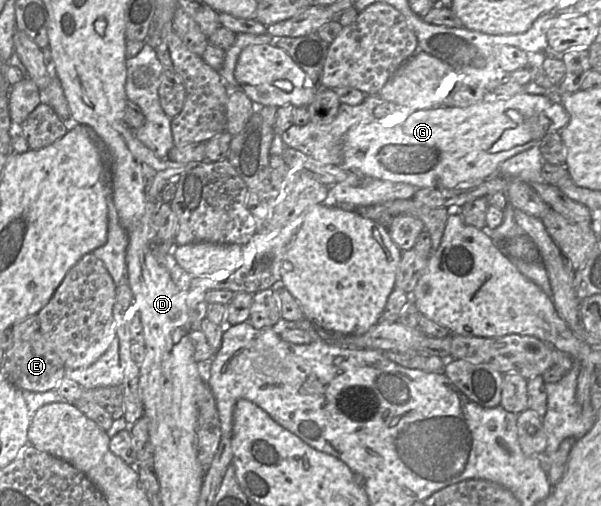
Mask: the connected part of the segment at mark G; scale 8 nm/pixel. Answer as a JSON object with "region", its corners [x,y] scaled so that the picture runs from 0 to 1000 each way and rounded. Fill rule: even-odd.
{"region":[[[867,180],[855,188],[805,188],[800,196],[790,196],[789,202],[780,202],[779,209],[729,209],[715,215],[691,217],[674,225],[669,239],[649,247],[634,247],[629,241],[621,241],[609,247],[596,247],[581,257],[574,269],[569,289],[569,326],[582,340],[591,340],[606,352],[626,352],[649,358],[667,358],[697,370],[729,370],[729,368],[755,368],[762,362],[807,352],[825,344],[832,324],[842,314],[862,304],[877,294],[867,291],[882,279],[899,279],[908,265],[927,261],[943,243],[943,227],[933,206],[908,188],[884,186],[875,180]]]}

